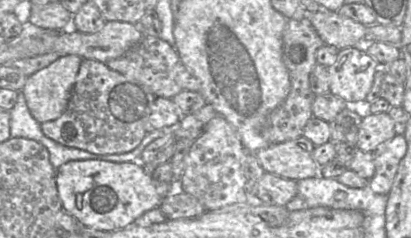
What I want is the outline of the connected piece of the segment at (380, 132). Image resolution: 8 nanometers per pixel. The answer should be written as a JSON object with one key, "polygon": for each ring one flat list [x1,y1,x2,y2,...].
{"polygon":[[387,112,368,114,362,118,356,147,361,151,373,153,395,135,394,122]]}

